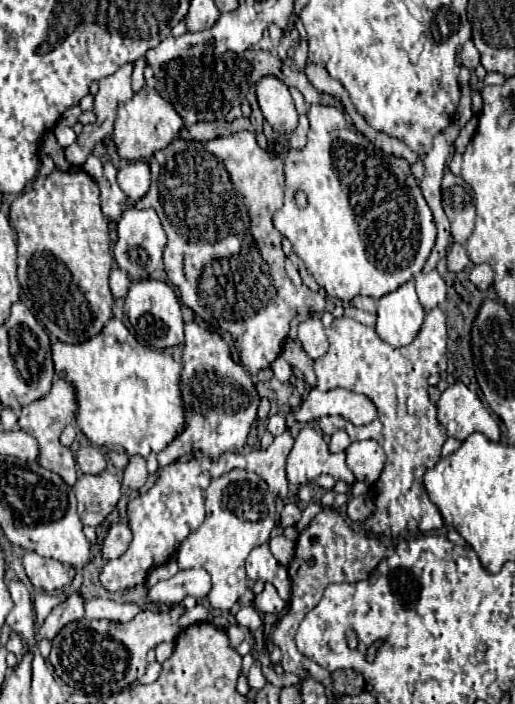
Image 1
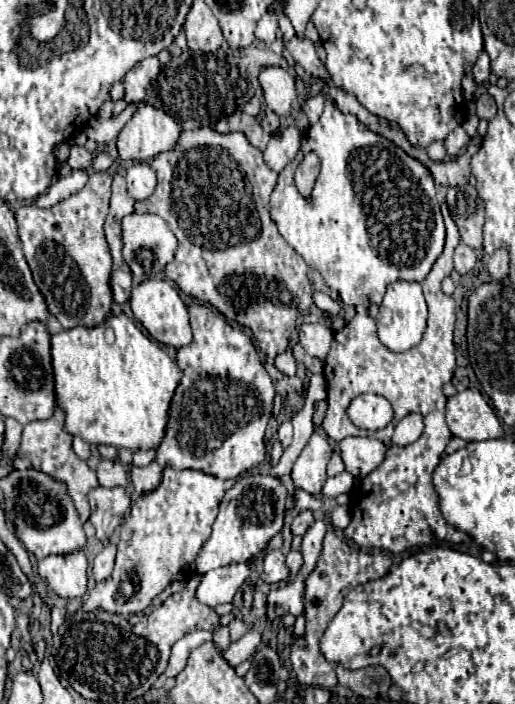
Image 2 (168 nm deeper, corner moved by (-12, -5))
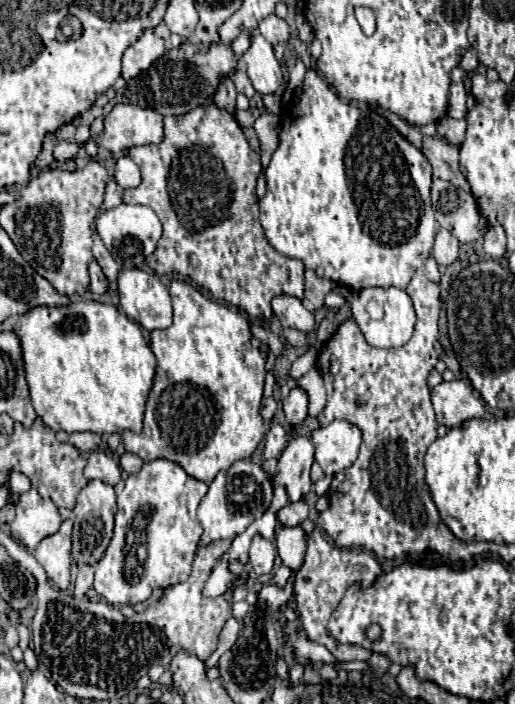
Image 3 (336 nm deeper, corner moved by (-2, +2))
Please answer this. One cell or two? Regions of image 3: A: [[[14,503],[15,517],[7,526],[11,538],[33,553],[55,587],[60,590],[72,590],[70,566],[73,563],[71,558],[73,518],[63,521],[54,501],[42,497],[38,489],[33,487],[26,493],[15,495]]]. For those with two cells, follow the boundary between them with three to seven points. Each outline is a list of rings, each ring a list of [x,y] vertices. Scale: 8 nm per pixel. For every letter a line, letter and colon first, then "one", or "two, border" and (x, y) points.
A: two, border (63, 521), (56, 531), (47, 535), (35, 547), (33, 553)

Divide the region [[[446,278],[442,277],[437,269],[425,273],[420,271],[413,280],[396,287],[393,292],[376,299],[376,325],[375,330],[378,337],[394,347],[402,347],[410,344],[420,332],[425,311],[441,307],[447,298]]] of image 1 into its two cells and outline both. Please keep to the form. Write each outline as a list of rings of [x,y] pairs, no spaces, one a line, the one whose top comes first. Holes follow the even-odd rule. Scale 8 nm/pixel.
[[[437,269],[431,270],[428,273],[420,271],[413,280],[415,281],[420,305],[424,307],[424,311],[441,307],[441,304],[447,298],[448,289],[446,278],[442,277],[437,272]]]
[[[410,280],[376,301],[378,337],[394,347],[410,344],[420,332],[425,311],[416,293],[415,281]]]

